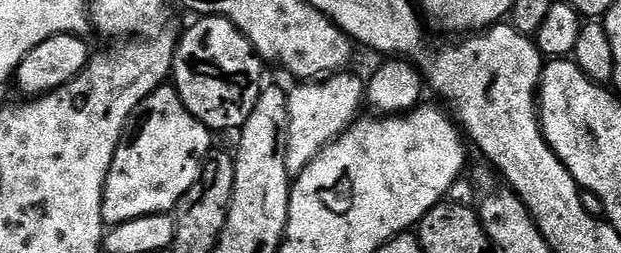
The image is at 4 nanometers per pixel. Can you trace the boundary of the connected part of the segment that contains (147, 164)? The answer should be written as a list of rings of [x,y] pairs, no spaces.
[[[168,83],[155,89],[133,111],[131,124],[134,128],[116,148],[106,179],[102,215],[108,227],[155,213],[171,214],[182,195],[200,178],[200,171],[213,148],[213,134],[186,111],[186,103],[182,103],[176,88]]]

